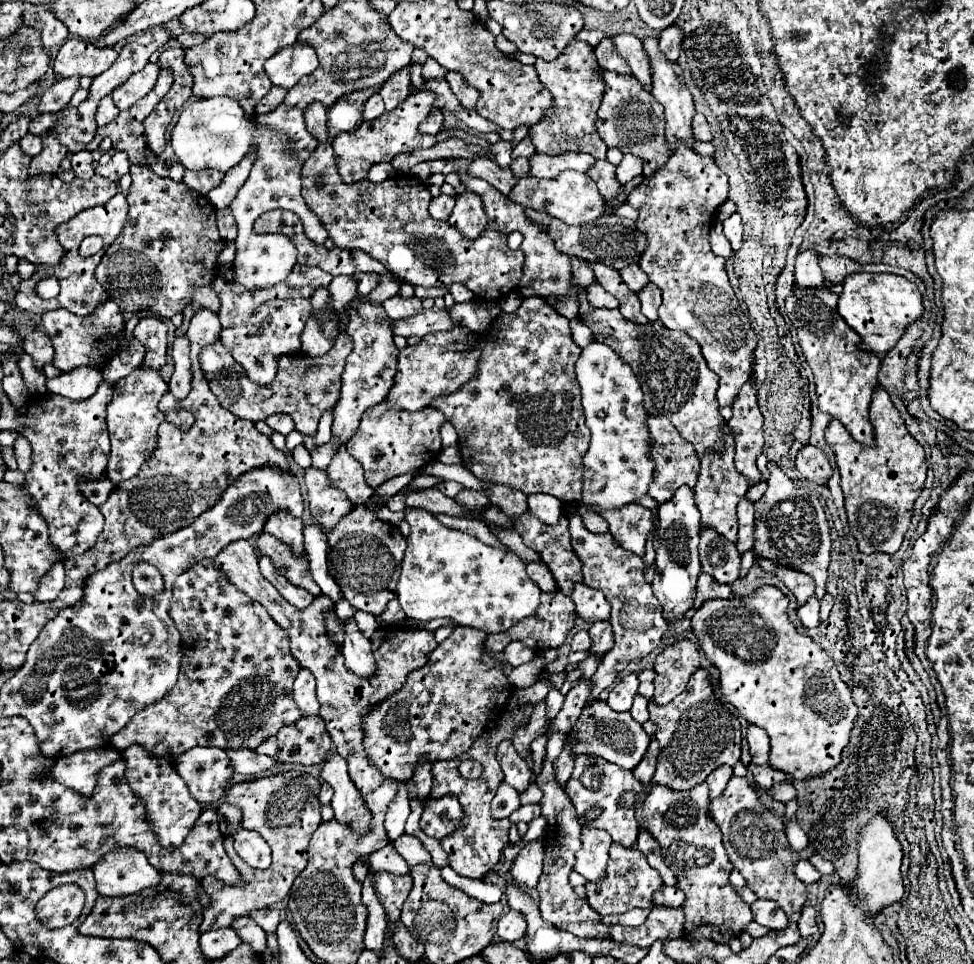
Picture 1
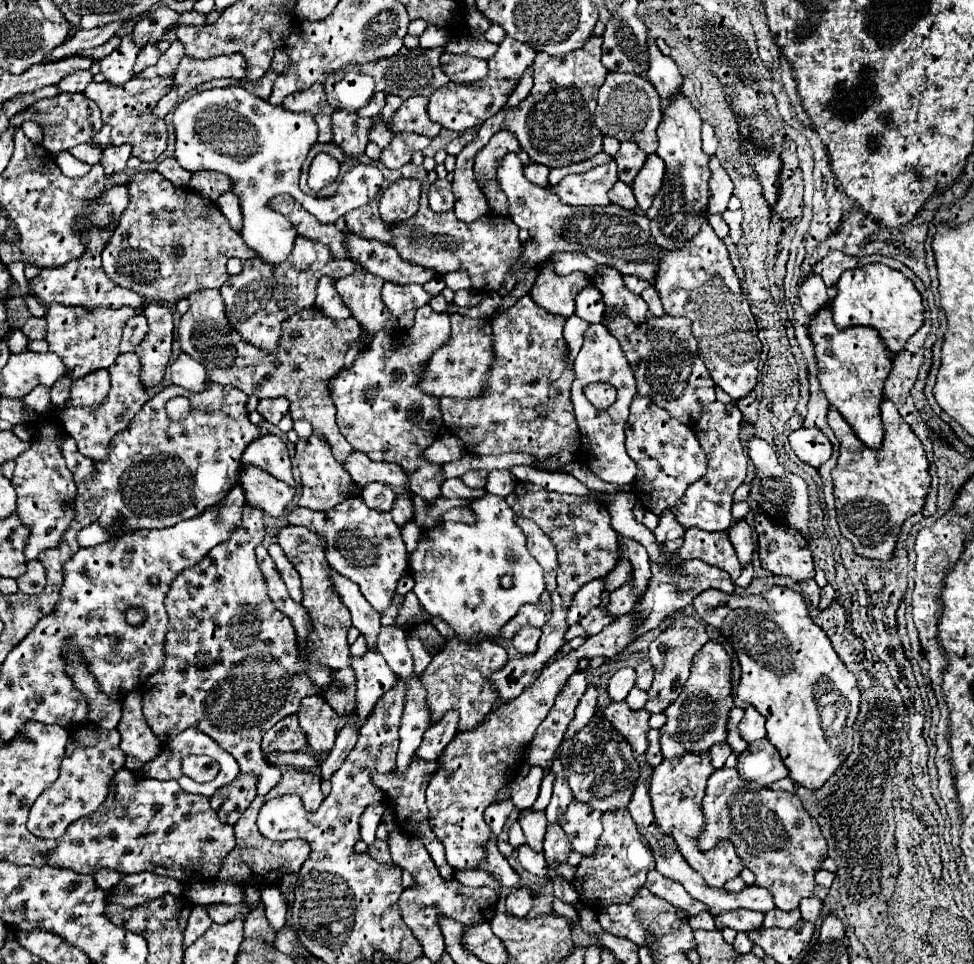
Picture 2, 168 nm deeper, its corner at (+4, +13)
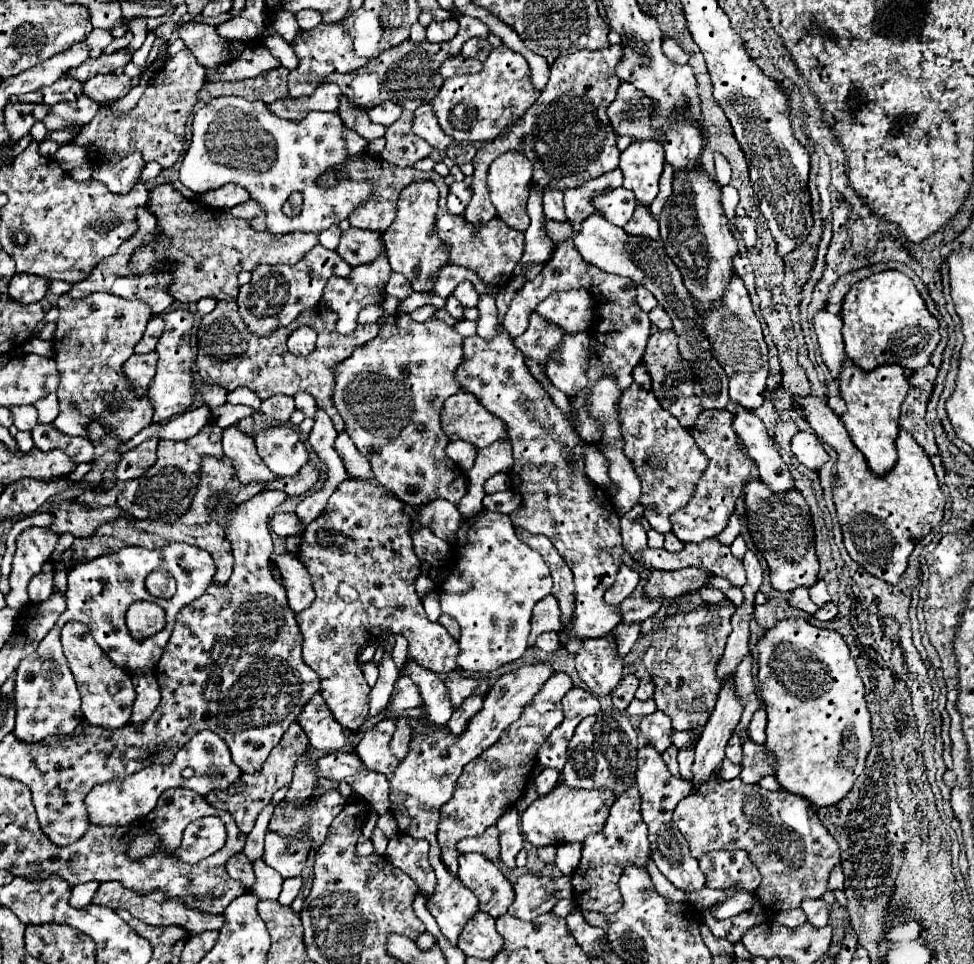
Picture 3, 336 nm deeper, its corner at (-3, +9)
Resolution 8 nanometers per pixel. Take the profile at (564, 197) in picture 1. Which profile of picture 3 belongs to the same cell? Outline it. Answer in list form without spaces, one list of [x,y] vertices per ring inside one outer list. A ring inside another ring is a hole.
[[[616,188],[606,194],[598,194],[594,198],[594,204],[606,220],[610,220],[612,224],[616,224],[620,228],[632,218],[632,214],[636,210],[634,194],[626,188]]]

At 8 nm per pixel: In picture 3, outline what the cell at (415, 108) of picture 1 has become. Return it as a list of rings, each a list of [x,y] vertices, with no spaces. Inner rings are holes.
[[[422,104],[420,108],[416,108],[416,120],[414,120],[414,134],[422,140],[426,140],[432,148],[444,150],[448,148],[454,140],[450,136],[446,136],[438,124],[438,118],[434,116],[434,110],[430,108],[430,104]]]

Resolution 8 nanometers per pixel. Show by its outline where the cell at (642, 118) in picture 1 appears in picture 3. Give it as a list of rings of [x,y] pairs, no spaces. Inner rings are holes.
[[[622,82],[616,100],[608,108],[608,118],[618,136],[632,136],[636,140],[656,140],[650,128],[650,100],[632,84]]]

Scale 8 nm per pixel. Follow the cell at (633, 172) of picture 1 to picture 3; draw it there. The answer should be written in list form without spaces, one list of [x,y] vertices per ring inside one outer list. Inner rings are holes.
[[[634,140],[620,154],[624,188],[632,190],[636,204],[650,206],[658,194],[658,180],[664,170],[664,148],[656,140]]]

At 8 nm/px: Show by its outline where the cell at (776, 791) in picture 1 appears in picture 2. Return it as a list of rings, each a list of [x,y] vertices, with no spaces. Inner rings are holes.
[[[767,738],[749,744],[747,750],[739,754],[737,770],[743,780],[757,782],[759,786],[769,786],[789,776],[779,752]]]

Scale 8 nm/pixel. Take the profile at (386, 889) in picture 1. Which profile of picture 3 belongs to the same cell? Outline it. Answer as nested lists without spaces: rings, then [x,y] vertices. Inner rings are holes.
[[[374,828],[374,832],[372,832],[372,844],[374,844],[374,848],[376,848],[376,854],[384,854],[384,850],[386,850],[386,844],[388,844],[388,838],[384,836],[384,832],[380,830],[380,828]]]

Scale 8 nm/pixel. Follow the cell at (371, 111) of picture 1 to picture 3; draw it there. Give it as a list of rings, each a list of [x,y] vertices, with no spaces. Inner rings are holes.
[[[382,102],[382,104],[378,104],[376,108],[372,108],[368,112],[368,116],[370,116],[372,122],[382,124],[386,128],[392,126],[400,118],[400,114],[402,114],[402,106],[398,106],[396,102]]]

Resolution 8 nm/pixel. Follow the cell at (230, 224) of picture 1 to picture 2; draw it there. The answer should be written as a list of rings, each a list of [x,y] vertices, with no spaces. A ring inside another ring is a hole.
[[[225,192],[225,194],[219,196],[217,206],[219,206],[219,210],[225,214],[225,218],[229,220],[231,228],[235,228],[235,230],[239,232],[239,228],[243,226],[243,222],[241,222],[243,218],[241,218],[241,208],[239,208],[237,196],[233,196],[231,192]]]

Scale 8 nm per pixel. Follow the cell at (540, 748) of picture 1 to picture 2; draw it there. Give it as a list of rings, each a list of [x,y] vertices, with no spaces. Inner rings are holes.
[[[533,766],[527,774],[527,778],[523,780],[515,780],[511,784],[511,800],[513,800],[513,806],[517,810],[525,810],[525,808],[531,808],[531,804],[535,804],[537,800],[537,794],[539,794],[539,784],[541,784],[541,778],[543,778],[543,770],[539,766]]]

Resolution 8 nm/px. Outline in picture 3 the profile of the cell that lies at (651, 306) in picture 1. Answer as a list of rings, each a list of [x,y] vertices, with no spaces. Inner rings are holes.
[[[656,306],[648,316],[650,316],[650,322],[652,322],[658,330],[670,330],[670,328],[672,328],[672,320],[666,316],[666,312],[664,312],[660,306]]]

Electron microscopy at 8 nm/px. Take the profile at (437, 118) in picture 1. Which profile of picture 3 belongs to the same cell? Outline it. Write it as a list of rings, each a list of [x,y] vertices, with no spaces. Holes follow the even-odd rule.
[[[504,44],[494,48],[484,68],[474,76],[454,76],[444,80],[440,92],[432,98],[434,114],[440,128],[458,142],[490,142],[504,134],[510,124],[520,120],[538,100],[540,90],[530,80],[530,66],[522,54],[512,52]]]

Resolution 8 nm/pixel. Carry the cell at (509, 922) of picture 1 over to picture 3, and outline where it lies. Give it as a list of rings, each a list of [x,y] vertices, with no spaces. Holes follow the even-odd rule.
[[[526,874],[520,876],[514,884],[516,900],[508,908],[508,914],[520,920],[534,920],[540,914],[546,914],[552,910],[552,906],[562,898],[570,896],[570,878],[558,876],[558,878],[546,878],[546,876],[534,876]]]

